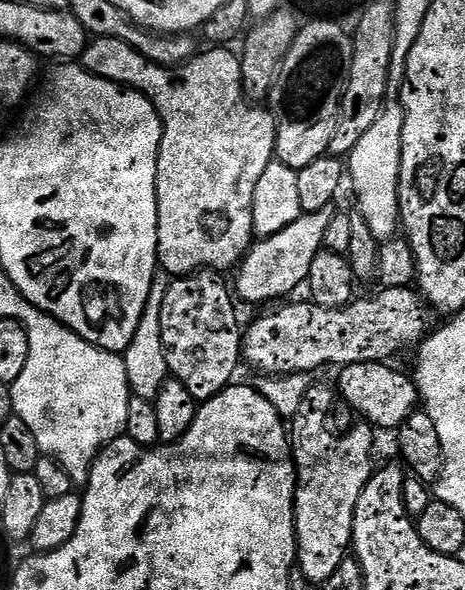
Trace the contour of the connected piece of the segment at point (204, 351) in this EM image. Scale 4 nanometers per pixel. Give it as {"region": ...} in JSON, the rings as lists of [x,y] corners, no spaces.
{"region":[[[198,271],[187,277],[170,280],[169,290],[163,299],[161,330],[163,331],[163,355],[172,380],[183,383],[187,391],[199,403],[210,401],[230,385],[234,384],[237,364],[243,361],[243,325],[237,322],[237,309],[233,306],[234,294],[221,282],[222,274],[217,271]]]}

